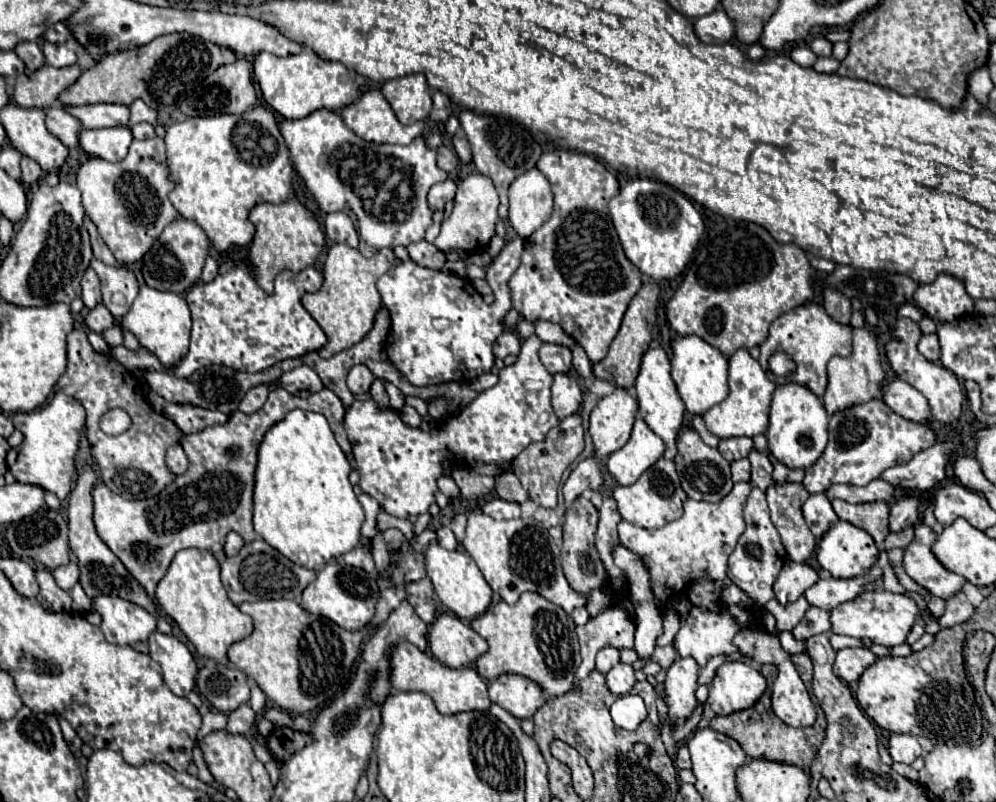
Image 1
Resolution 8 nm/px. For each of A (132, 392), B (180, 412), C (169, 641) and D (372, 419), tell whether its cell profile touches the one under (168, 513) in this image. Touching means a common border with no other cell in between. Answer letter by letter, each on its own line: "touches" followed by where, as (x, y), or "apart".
A: touches (134, 499)
B: touches (207, 426)
C: apart
D: touches (345, 432)

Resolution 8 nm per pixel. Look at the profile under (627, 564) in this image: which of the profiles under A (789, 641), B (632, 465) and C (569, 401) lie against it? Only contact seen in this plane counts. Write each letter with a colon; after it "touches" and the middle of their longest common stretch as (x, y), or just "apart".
A: apart
B: apart
C: apart

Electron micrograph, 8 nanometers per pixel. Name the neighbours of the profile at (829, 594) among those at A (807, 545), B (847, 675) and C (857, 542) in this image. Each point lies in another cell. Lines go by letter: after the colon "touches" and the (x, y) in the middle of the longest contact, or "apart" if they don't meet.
A: apart
B: apart
C: touches (849, 578)

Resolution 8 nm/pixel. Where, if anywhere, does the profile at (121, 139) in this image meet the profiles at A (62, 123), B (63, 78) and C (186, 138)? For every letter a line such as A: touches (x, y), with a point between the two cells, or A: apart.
A: touches (77, 137)
B: apart
C: apart

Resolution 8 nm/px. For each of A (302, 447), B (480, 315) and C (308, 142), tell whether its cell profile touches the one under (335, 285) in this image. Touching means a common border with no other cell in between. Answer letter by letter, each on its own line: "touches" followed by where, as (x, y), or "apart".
A: apart
B: touches (377, 287)
C: touches (366, 256)

